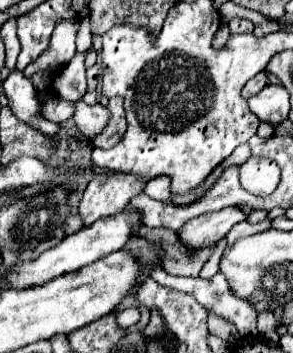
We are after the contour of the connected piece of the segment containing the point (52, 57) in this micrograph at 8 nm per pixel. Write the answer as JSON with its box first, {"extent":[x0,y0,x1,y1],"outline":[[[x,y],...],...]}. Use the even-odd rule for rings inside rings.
{"extent":[24,21,76,77],"outline":[[[60,21],[54,29],[52,41],[50,41],[50,49],[46,53],[42,53],[38,57],[36,63],[30,63],[24,69],[24,75],[30,77],[32,73],[40,71],[40,69],[50,69],[50,67],[64,67],[76,53],[76,27],[74,21]]]}

